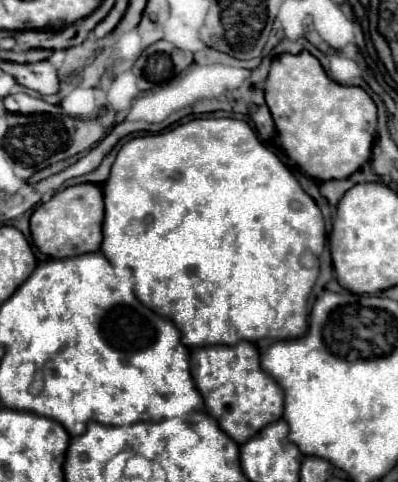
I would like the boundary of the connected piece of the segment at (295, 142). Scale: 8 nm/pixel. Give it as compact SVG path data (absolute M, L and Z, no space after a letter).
M303 51L301 55L283 53L273 59L269 77L265 81L265 101L275 119L281 147L313 179L319 181L347 179L363 163L369 161L377 127L377 107L373 99L361 87L345 87L329 79L319 59L313 57L309 51Z

